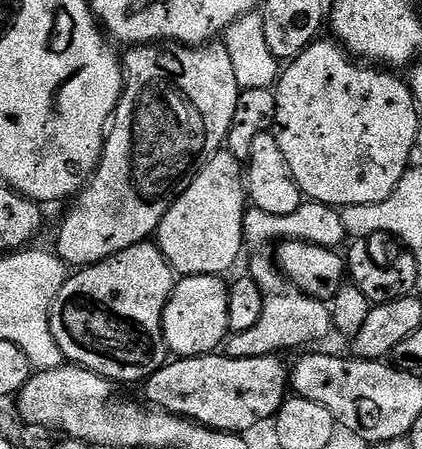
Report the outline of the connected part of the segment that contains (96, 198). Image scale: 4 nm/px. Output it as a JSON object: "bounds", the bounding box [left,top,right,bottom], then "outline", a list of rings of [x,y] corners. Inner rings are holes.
{"bounds":[54,42,242,270],"outline":[[[157,42],[154,44],[141,44],[139,46],[132,46],[127,49],[128,53],[123,53],[122,56],[122,67],[124,69],[124,75],[126,77],[124,81],[124,92],[120,96],[120,101],[118,102],[118,106],[116,107],[116,112],[112,115],[110,121],[110,127],[104,137],[104,149],[102,150],[102,154],[100,155],[100,165],[94,170],[94,174],[88,179],[87,184],[85,184],[83,190],[78,193],[78,195],[71,201],[70,207],[72,209],[69,210],[68,213],[64,216],[64,221],[60,224],[60,229],[56,232],[56,248],[54,247],[55,255],[59,256],[61,260],[64,261],[65,264],[71,266],[73,269],[79,270],[82,268],[87,268],[90,264],[97,264],[98,262],[102,262],[106,258],[110,258],[114,254],[118,254],[122,250],[126,250],[130,246],[134,246],[135,244],[143,244],[145,241],[149,239],[155,233],[156,229],[160,227],[160,223],[162,222],[162,218],[166,214],[166,210],[170,210],[170,206],[175,202],[177,198],[180,197],[181,194],[188,188],[188,183],[195,178],[195,176],[200,173],[200,168],[203,164],[209,160],[211,156],[215,156],[217,152],[221,151],[225,147],[228,131],[230,130],[230,122],[234,122],[234,110],[238,106],[238,98],[240,97],[242,89],[238,84],[238,79],[234,76],[234,67],[233,63],[230,60],[230,54],[227,52],[227,46],[224,42],[209,42],[207,44],[201,44],[199,46],[189,46],[186,44],[177,44],[175,42]]]}

